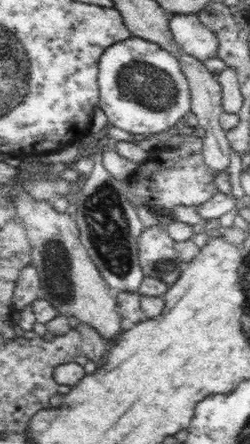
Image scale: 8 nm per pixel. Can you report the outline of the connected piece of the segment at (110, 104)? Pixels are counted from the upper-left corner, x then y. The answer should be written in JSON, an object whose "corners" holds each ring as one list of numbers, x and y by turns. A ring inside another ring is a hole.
{"corners":[[130,37,104,49,99,60,98,107,104,111,110,126,120,127,127,133,134,133,141,138,149,134,166,131,174,127,182,117,190,113,191,93,186,76,174,54,164,50,158,44,142,38]]}

